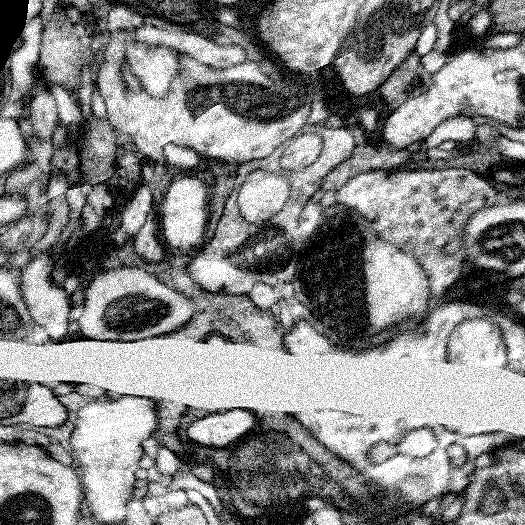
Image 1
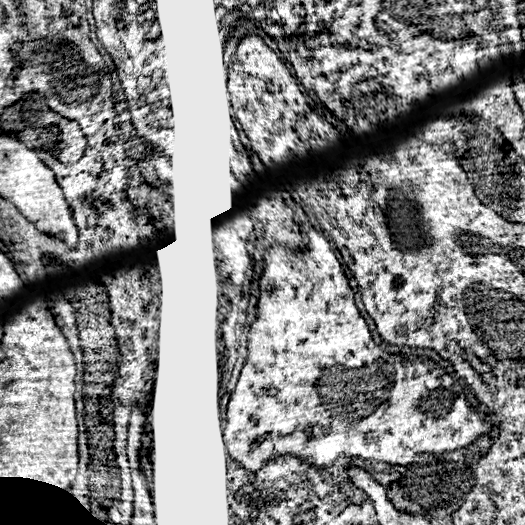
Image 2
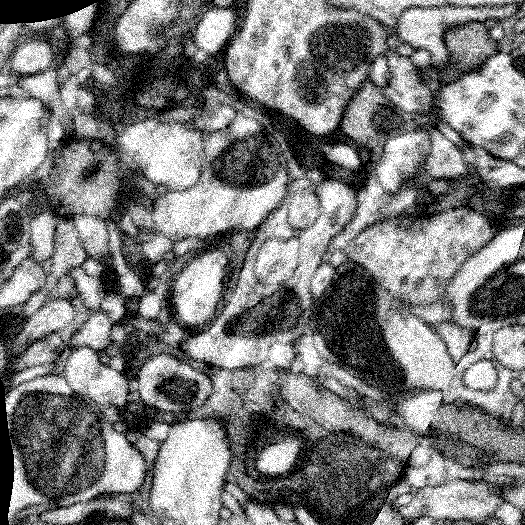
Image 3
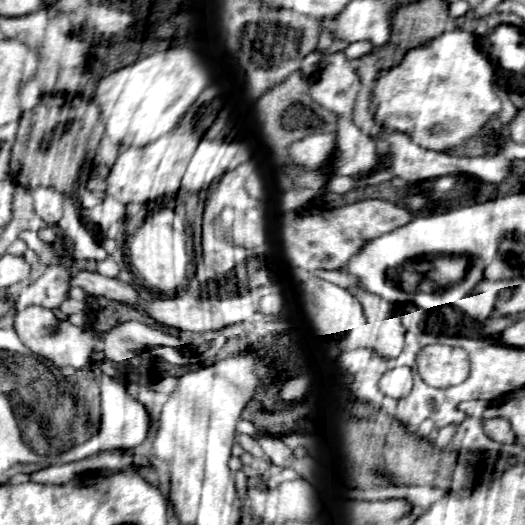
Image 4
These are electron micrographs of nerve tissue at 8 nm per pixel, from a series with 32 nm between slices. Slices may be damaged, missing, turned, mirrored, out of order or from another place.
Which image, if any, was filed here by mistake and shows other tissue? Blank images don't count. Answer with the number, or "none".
2

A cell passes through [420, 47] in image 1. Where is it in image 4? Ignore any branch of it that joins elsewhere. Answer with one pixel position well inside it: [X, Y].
[311, 65]

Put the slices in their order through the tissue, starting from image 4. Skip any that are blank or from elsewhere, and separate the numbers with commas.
4, 3, 1

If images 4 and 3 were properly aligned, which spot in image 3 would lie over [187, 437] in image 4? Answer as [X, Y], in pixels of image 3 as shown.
[181, 492]

